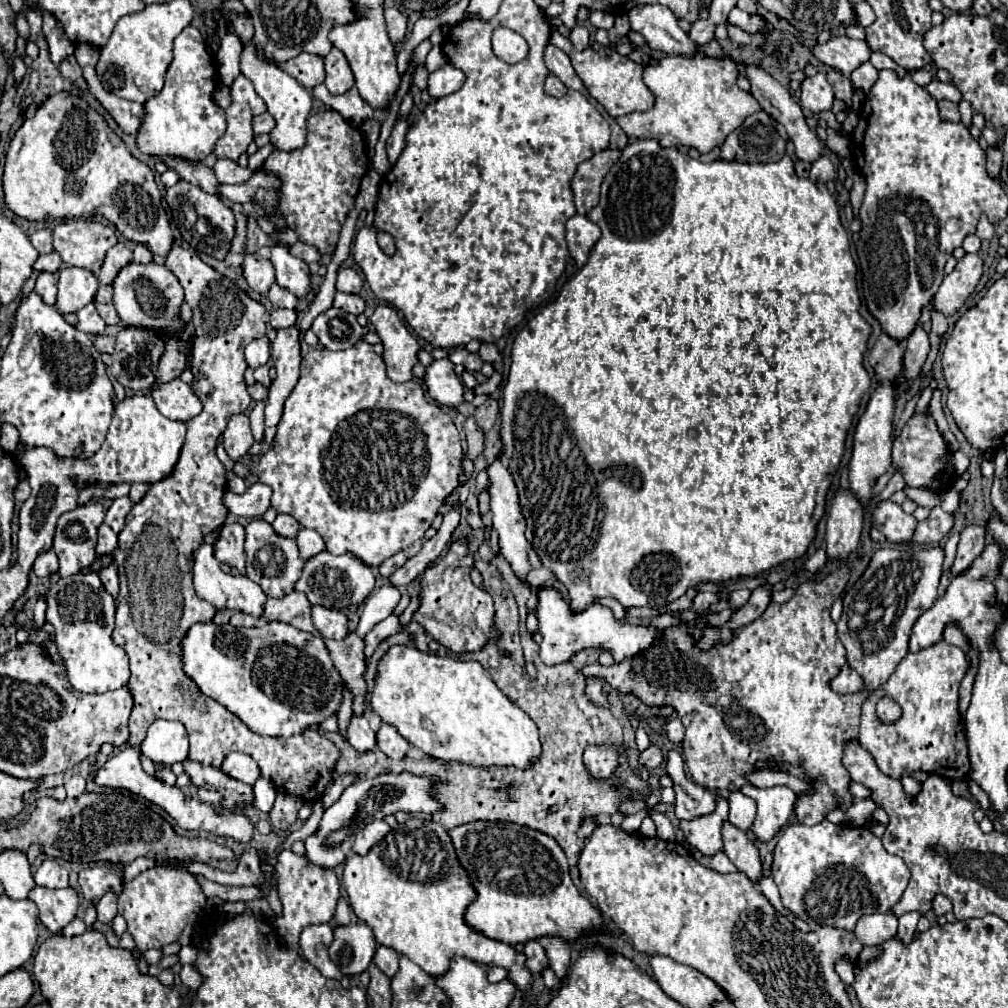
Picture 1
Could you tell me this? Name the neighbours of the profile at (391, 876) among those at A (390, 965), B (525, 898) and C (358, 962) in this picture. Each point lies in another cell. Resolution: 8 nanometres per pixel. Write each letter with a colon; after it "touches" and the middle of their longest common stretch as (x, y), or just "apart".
A: touches (390, 948)
B: touches (472, 899)
C: touches (370, 928)

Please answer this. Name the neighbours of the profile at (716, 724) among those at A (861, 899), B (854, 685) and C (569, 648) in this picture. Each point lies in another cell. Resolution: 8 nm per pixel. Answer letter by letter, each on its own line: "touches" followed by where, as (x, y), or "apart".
A: touches (811, 825)
B: touches (838, 693)
C: touches (641, 650)

